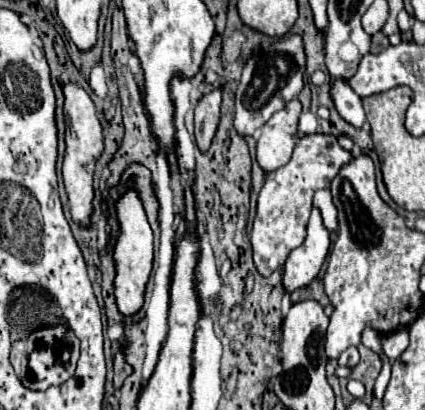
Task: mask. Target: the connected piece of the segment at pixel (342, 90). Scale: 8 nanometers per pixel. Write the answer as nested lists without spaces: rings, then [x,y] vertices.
[[[345,79],[333,81],[331,99],[333,99],[339,115],[347,123],[351,123],[355,127],[361,127],[365,123],[365,113],[363,113],[363,107],[361,107],[361,99],[355,95],[355,91],[349,87],[349,83]]]

